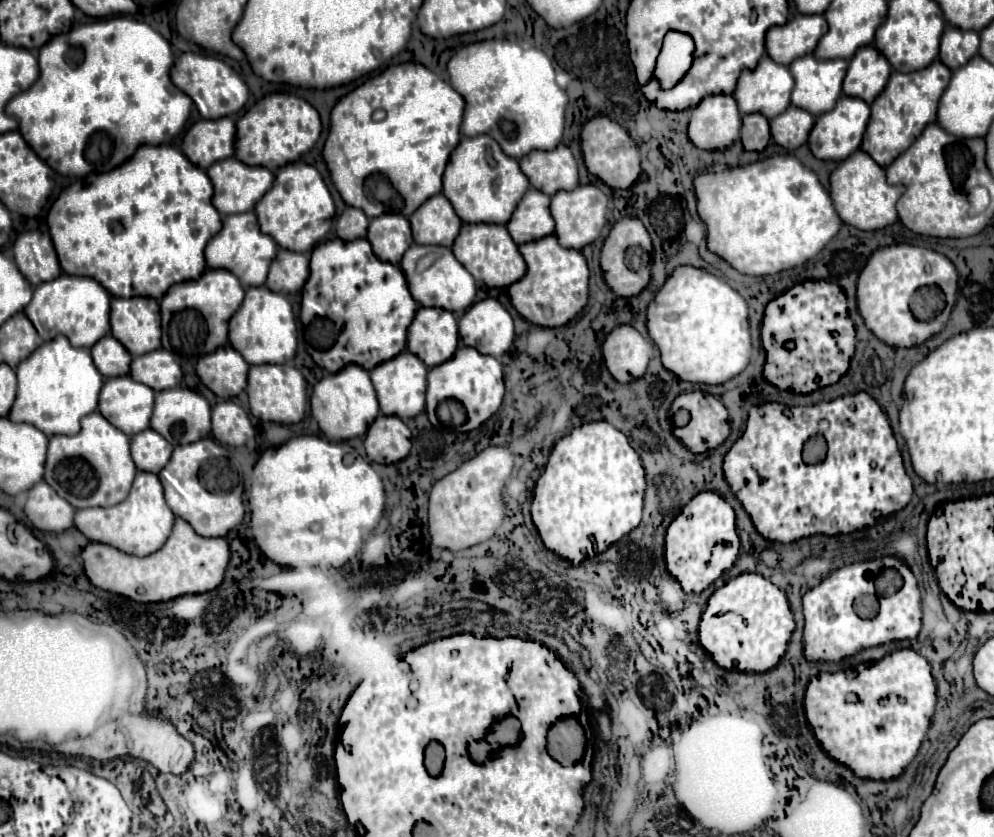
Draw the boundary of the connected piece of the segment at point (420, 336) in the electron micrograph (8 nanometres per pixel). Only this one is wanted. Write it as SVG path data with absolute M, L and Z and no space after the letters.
M418 308L408 328L408 350L432 368L452 358L456 348L458 326L454 314L440 308Z

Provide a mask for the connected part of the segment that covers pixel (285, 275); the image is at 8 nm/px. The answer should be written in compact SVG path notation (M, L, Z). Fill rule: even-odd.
M280 248L276 254L276 262L272 262L268 270L268 290L280 292L280 294L292 294L298 292L310 270L310 258L308 254L296 254L292 250Z

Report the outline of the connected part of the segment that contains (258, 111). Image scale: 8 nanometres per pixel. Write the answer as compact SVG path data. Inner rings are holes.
M274 92L258 100L238 122L236 122L236 158L246 166L264 166L272 172L288 162L298 160L308 152L320 138L322 124L320 116L306 100Z

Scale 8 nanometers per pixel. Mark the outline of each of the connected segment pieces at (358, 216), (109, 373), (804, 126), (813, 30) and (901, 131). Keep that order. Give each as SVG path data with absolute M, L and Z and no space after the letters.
M348 206L336 222L336 234L342 240L364 238L366 230L368 230L368 216L354 206Z
M110 334L92 346L92 358L96 368L106 378L126 376L132 362L132 356L128 354L128 350L124 350L124 346L116 342L116 338L112 338Z
M790 106L784 114L776 116L770 120L770 132L772 140L786 148L786 150L796 150L808 140L808 134L814 126L814 118L796 106Z
M798 16L766 34L766 52L774 62L790 66L796 58L812 54L818 40L828 32L824 16Z
M934 60L928 68L912 74L902 74L894 70L886 88L870 106L872 114L864 134L862 150L870 154L882 168L894 162L920 136L920 132L936 120L936 106L950 82L950 76L952 72L940 60Z

